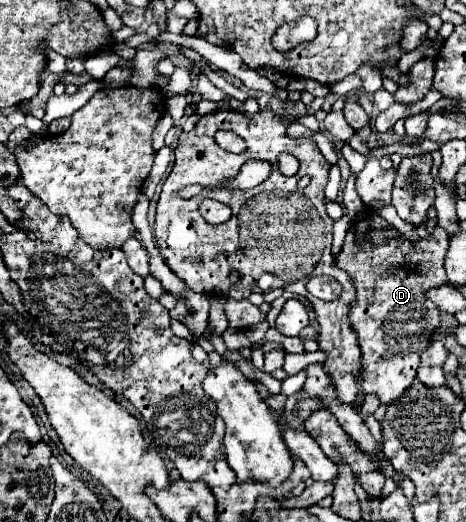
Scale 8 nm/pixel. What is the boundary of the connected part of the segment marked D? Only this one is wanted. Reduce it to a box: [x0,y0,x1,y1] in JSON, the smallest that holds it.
[337,134,449,406]

